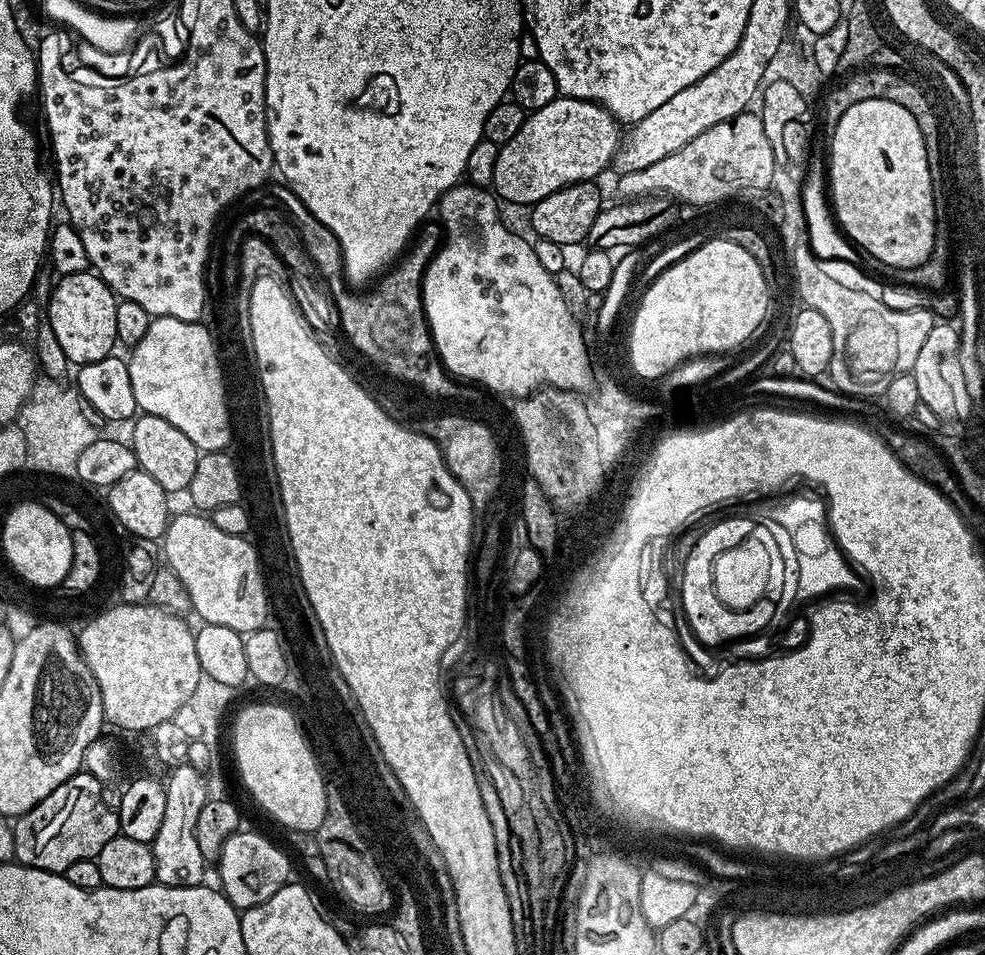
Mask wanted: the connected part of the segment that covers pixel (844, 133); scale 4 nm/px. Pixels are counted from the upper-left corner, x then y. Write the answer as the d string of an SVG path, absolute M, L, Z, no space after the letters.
M865 95L861 100L858 98L852 100L852 105L850 110L846 110L846 114L842 114L842 118L836 123L836 125L831 129L832 140L830 139L830 151L827 155L827 178L828 186L830 189L830 203L834 209L834 215L838 221L839 227L842 229L845 236L856 245L857 248L865 248L868 252L869 257L873 261L880 260L881 265L889 264L894 267L914 267L918 266L920 263L926 262L931 256L932 247L935 244L935 232L936 232L936 216L935 216L935 204L934 198L932 197L932 188L925 186L926 188L920 188L920 176L922 180L922 170L927 169L927 154L926 154L926 144L923 142L922 130L918 130L918 122L914 122L914 114L910 114L910 110L906 110L906 106L898 106L898 102L886 102L886 98L870 98Z

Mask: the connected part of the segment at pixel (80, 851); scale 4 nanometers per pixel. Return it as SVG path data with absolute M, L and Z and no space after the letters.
M81 770L62 782L54 794L46 794L38 806L15 821L15 859L21 864L63 874L66 866L83 860L95 860L96 855L110 842L110 838L120 835L120 817L117 809L104 801L100 793L102 784L91 773Z

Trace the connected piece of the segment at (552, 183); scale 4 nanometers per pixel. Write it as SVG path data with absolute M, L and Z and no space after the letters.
M557 95L546 106L527 113L518 134L500 145L491 187L501 201L531 206L550 198L554 190L595 181L595 176L609 171L616 157L622 139L620 128L621 121L601 104Z

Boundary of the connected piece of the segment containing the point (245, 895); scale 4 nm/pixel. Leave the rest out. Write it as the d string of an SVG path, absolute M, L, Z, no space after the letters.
M235 832L222 846L218 857L220 864L219 891L237 910L253 908L264 904L271 896L278 894L282 885L289 883L292 864L288 856L272 840L267 840L260 832Z

